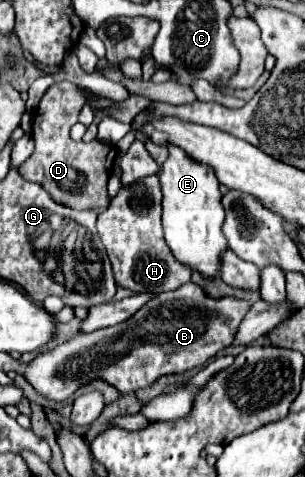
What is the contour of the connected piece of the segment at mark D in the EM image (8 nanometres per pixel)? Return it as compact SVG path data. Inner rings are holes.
M66 80L52 84L44 92L40 104L32 110L32 138L36 142L36 148L32 156L24 164L20 164L18 172L26 180L36 182L44 190L48 190L58 204L70 206L74 210L92 210L100 214L110 204L106 186L118 152L112 144L104 144L98 140L76 142L70 138L70 128L78 122L78 112L84 104L84 92L76 84Z

